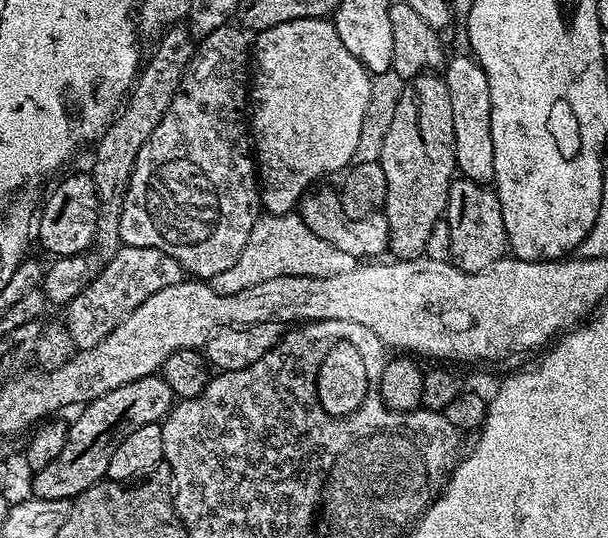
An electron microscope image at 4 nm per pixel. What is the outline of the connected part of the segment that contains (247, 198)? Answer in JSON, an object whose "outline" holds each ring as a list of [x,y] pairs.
{"outline":[[[241,25],[216,28],[197,43],[194,58],[168,112],[144,140],[132,168],[120,212],[124,246],[160,248],[182,266],[187,275],[209,280],[230,268],[244,250],[260,215],[260,183],[252,153],[252,126],[248,121],[248,83],[252,78],[252,38]]]}

